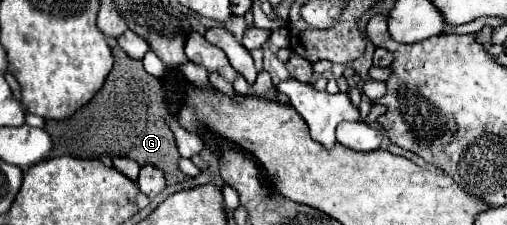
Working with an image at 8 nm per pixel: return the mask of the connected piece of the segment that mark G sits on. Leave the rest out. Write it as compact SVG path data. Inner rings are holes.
M114 49L112 55L116 59L114 67L96 97L64 121L46 121L44 129L54 141L54 149L50 155L72 155L78 159L98 159L100 155L108 155L112 159L128 157L138 161L140 165L160 167L166 177L166 185L192 179L178 169L180 153L166 121L170 111L164 97L166 91L162 81L148 75L142 67L142 61L128 57L122 49ZM130 109L136 113L126 115L126 111Z

